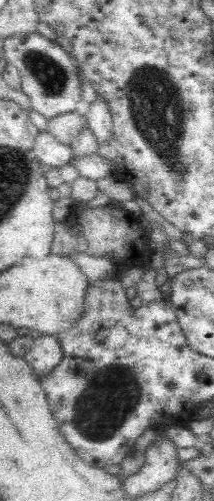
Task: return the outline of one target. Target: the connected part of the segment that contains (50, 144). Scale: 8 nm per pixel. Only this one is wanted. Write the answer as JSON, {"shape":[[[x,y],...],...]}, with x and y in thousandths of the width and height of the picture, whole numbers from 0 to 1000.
{"shape":[[[215,257],[182,261],[159,281],[168,313],[201,331],[280,335],[327,325],[341,305],[322,289],[280,285]]]}

